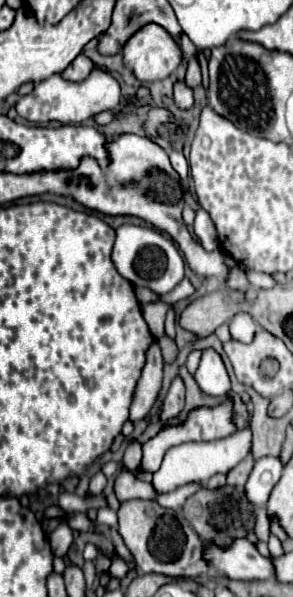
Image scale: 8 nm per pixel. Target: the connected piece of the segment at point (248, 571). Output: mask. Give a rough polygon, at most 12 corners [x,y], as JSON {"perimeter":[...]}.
{"perimeter":[[246,540],[208,546],[204,558],[234,580],[274,578],[272,560]]}

